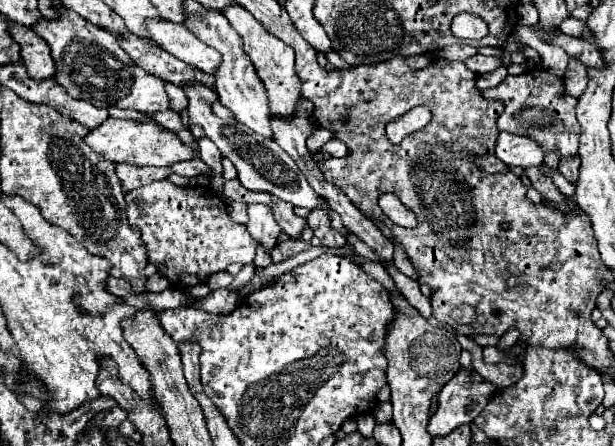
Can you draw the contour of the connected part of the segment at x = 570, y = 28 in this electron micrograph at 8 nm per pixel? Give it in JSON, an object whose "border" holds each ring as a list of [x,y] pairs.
{"border":[[[570,17],[561,24],[560,30],[567,35],[581,37],[584,26],[585,21]]]}

